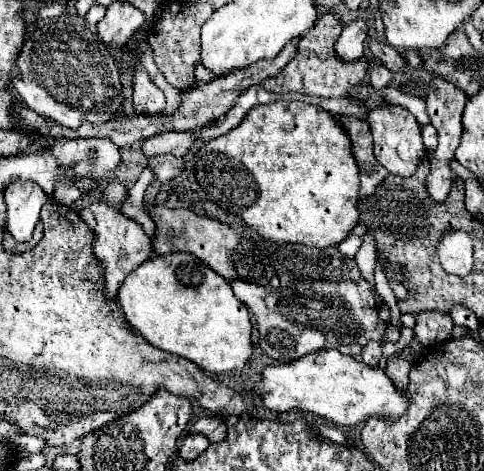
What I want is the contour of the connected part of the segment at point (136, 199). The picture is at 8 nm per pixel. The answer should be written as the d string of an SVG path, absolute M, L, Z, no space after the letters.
M146 167L146 169L142 171L140 179L136 181L136 185L132 187L132 191L128 191L128 197L126 197L124 205L122 205L122 213L128 215L128 217L132 217L132 219L136 219L136 221L142 225L142 229L144 229L148 235L154 237L154 221L152 221L150 215L146 213L146 207L144 207L144 201L142 201L144 191L146 191L146 187L148 187L148 183L150 183L152 179L156 179L156 177L154 177L154 171L152 171L150 167Z

